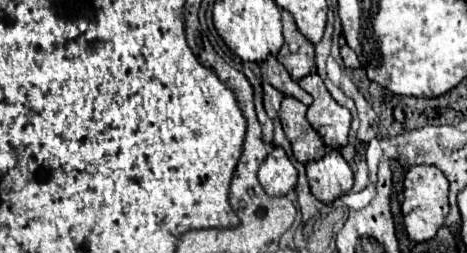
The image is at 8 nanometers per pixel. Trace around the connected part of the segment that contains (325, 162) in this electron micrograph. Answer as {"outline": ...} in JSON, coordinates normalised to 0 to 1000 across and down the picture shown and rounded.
{"outline":[[[707,593],[690,632],[655,648],[655,696],[664,759],[694,806],[711,806],[719,783],[749,759],[758,727],[754,672],[724,593]]]}

